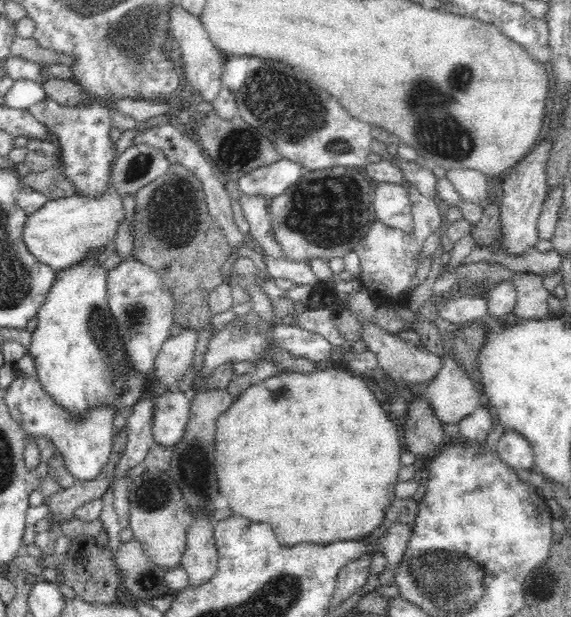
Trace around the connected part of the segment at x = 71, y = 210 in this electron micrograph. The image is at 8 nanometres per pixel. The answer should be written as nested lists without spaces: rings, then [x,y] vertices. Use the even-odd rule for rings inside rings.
[[[111,181],[106,194],[96,198],[74,194],[47,201],[27,219],[23,240],[28,251],[39,262],[51,266],[55,271],[62,271],[103,253],[108,244],[116,240],[116,230],[119,230],[124,218],[119,190]]]

